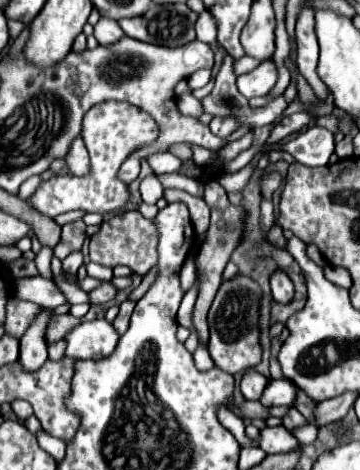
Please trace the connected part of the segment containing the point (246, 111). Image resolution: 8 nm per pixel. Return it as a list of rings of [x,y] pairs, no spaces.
[[[225,57],[217,77],[213,91],[201,101],[203,113],[209,113],[211,117],[235,117],[239,127],[263,127],[271,125],[281,119],[283,111],[287,109],[285,97],[277,97],[271,101],[271,105],[265,107],[251,107],[249,101],[239,95],[235,87],[235,75],[233,75],[233,57]]]

